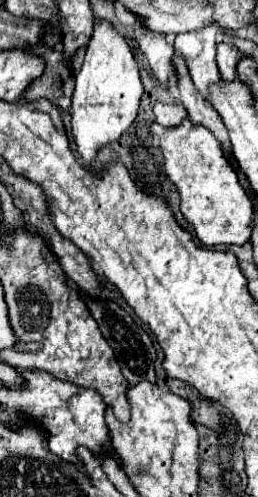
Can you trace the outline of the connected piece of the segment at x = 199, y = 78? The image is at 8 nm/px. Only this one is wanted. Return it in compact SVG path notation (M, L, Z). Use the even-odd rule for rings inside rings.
M208 24L202 30L178 34L174 40L174 48L186 60L192 82L206 102L212 102L210 86L220 82L220 72L216 66L216 36L218 28Z

